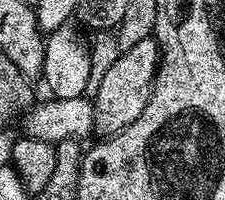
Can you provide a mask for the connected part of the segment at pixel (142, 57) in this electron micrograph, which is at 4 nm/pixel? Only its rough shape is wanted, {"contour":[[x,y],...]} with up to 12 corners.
{"contour":[[154,38],[126,48],[94,88],[95,131],[110,137],[149,105]]}

